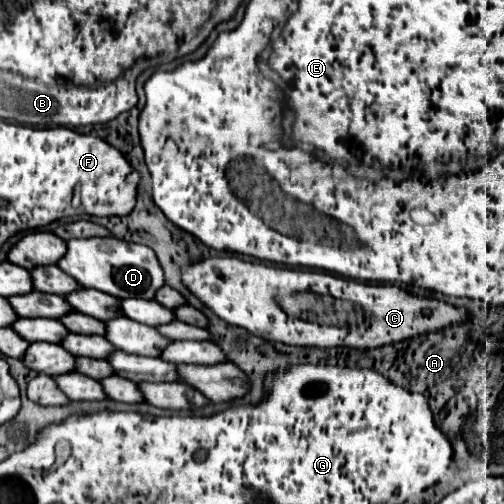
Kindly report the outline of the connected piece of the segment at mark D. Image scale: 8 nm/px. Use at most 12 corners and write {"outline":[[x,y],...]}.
{"outline":[[68,240],[58,266],[80,286],[154,300],[164,272],[144,244]]}

